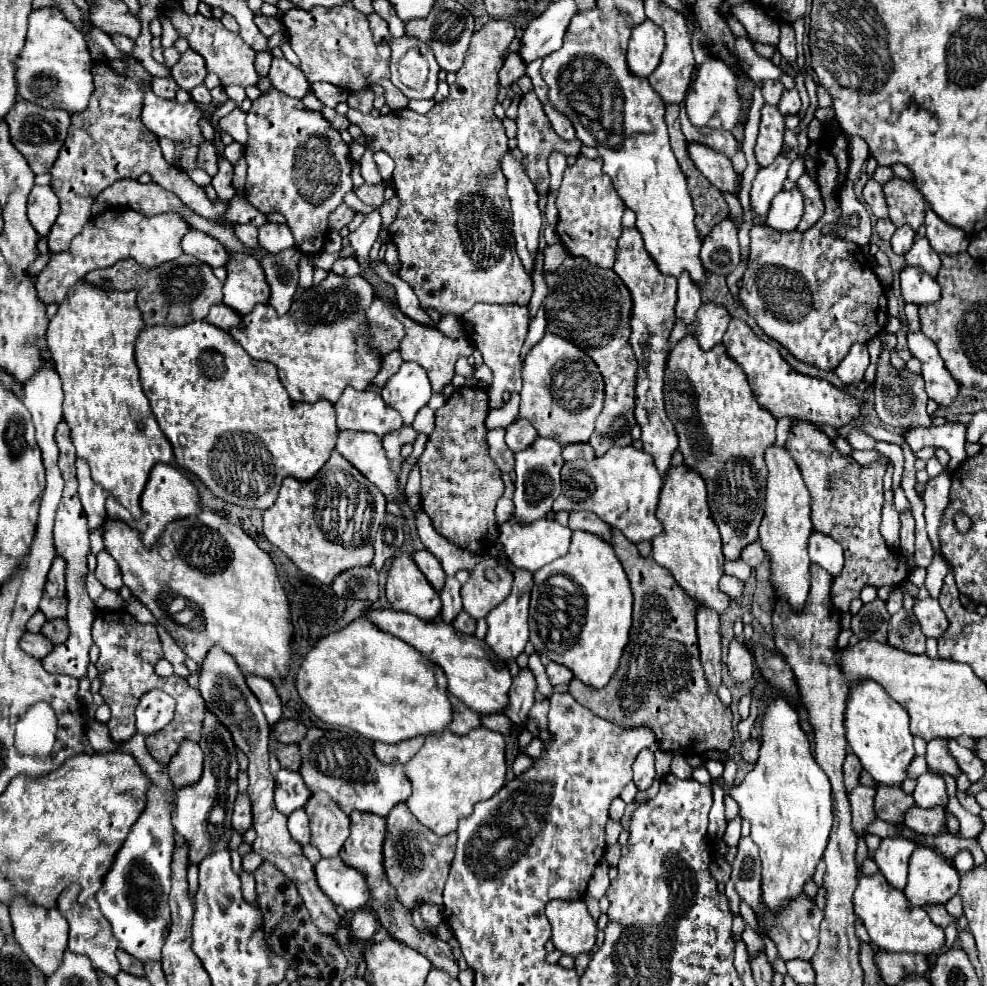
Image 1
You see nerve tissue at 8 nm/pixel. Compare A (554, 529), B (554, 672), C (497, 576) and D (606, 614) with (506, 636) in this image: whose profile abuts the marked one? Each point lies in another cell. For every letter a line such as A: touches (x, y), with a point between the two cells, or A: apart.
A: touches (524, 569)
B: apart
C: touches (505, 598)
D: touches (529, 606)

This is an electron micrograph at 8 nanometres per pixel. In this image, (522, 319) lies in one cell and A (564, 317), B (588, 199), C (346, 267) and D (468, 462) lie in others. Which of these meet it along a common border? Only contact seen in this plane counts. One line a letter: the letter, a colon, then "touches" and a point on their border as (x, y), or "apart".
A: apart
B: apart
C: apart
D: touches (488, 400)

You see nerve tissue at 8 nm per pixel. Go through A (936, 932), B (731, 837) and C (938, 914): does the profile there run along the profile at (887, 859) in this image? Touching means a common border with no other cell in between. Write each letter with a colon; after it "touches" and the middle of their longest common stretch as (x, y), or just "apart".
A: touches (888, 881)
B: apart
C: apart

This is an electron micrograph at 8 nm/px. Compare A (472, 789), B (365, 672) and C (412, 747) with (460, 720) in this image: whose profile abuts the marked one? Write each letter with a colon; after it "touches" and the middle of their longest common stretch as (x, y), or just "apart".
A: touches (462, 734)
B: touches (452, 710)
C: apart

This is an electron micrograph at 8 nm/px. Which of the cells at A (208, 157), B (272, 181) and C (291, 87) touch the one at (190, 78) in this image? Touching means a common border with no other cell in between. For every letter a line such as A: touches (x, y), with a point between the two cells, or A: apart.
A: apart
B: apart
C: apart

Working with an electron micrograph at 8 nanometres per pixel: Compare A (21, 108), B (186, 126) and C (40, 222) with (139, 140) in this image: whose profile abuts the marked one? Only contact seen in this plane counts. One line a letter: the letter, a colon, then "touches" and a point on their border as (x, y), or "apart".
A: touches (63, 144)
B: touches (141, 114)
C: touches (59, 207)

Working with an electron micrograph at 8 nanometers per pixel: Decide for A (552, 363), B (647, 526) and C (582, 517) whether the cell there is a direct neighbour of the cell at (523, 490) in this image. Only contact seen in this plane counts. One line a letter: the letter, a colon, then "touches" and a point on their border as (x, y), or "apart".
A: touches (552, 438)
B: touches (561, 486)
C: apart

